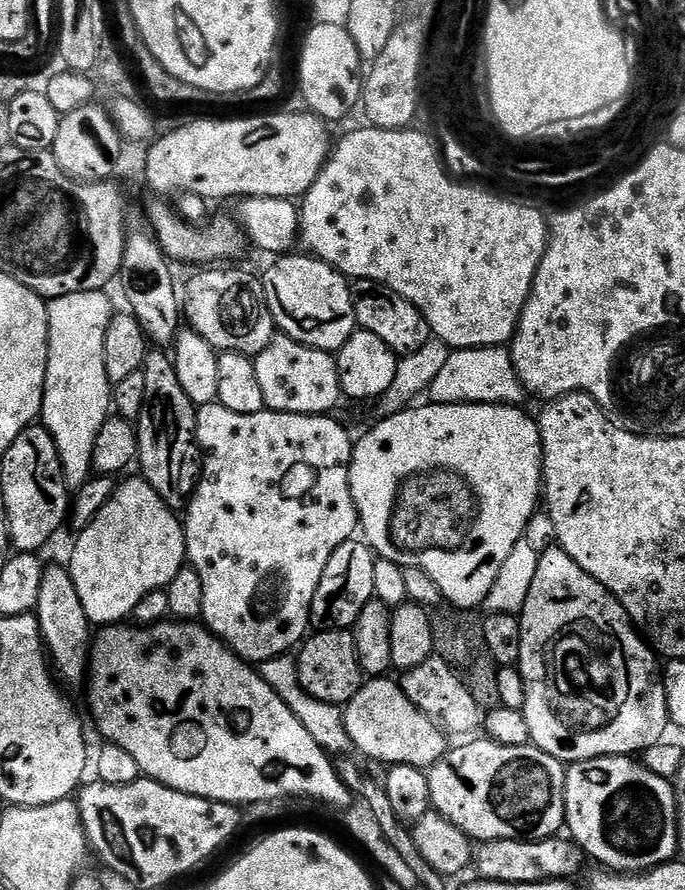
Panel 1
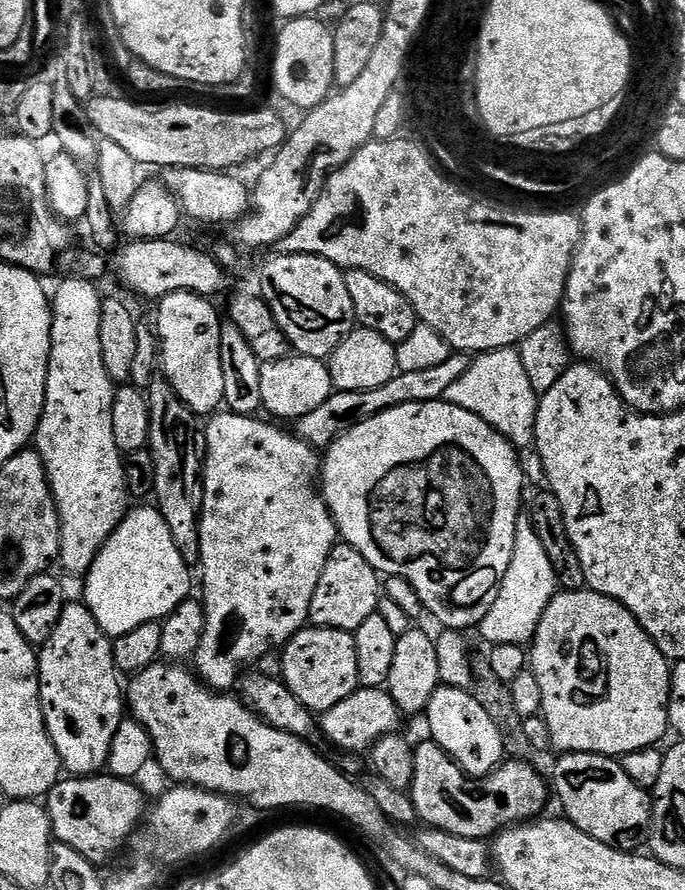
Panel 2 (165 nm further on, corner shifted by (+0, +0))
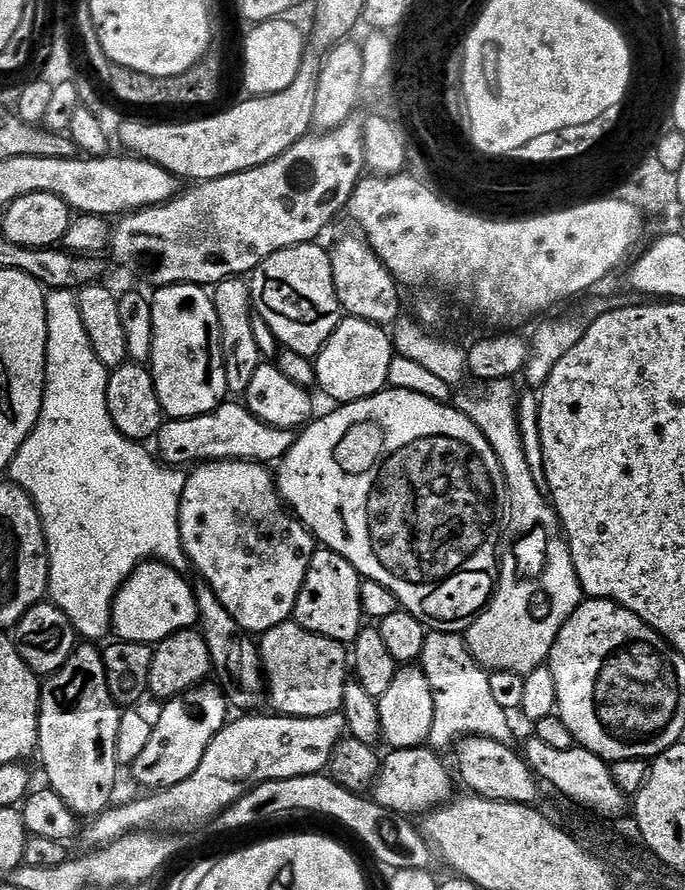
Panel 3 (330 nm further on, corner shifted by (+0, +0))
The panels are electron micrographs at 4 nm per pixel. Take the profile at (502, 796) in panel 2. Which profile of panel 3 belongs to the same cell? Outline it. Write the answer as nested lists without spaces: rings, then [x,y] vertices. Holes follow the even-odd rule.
[[[428,746],[397,748],[383,757],[376,783],[370,789],[371,799],[393,814],[427,814],[433,808],[453,799],[452,780],[448,768],[440,761],[441,753]]]

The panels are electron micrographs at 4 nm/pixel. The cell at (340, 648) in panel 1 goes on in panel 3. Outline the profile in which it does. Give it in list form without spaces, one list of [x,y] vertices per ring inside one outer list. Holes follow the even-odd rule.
[[[289,622],[263,633],[258,647],[264,663],[266,696],[279,715],[325,716],[341,711],[344,691],[350,683],[350,652],[345,645]]]

